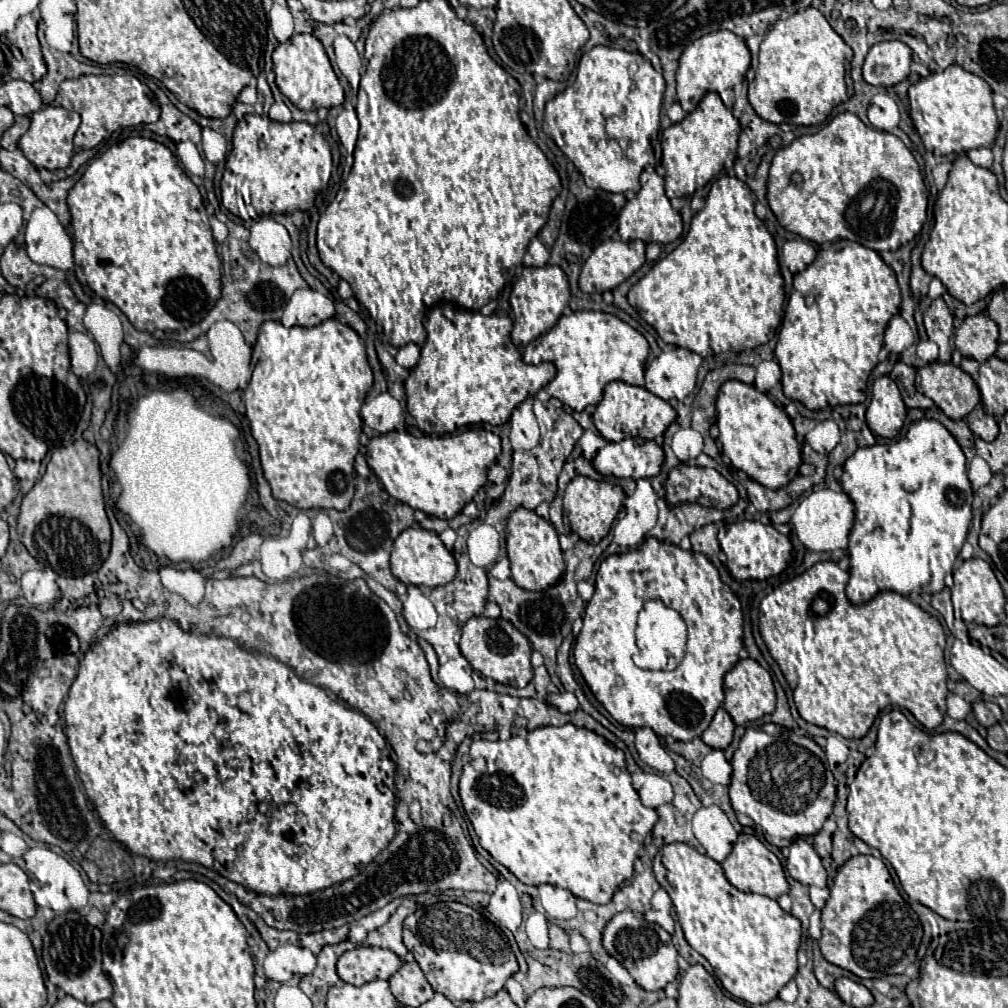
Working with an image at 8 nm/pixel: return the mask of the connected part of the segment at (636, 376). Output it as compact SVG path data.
M572 312L558 320L554 328L538 336L524 348L524 362L540 364L550 360L556 364L554 380L544 388L552 398L558 398L564 406L570 406L576 412L582 412L590 404L598 404L604 394L604 386L614 380L626 384L644 386L644 366L650 346L646 338L606 312Z

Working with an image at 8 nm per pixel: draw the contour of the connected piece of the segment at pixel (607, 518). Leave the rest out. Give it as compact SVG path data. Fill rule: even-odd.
M574 476L564 492L564 514L570 520L570 530L576 532L582 540L598 544L612 528L616 514L622 508L626 494L618 484L606 480L592 480L588 476Z

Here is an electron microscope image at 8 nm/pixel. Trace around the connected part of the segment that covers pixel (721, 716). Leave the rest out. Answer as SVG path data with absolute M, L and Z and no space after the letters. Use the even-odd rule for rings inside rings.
M718 708L712 724L708 726L708 730L702 734L702 740L712 746L712 748L718 748L718 750L726 750L728 744L732 742L732 736L734 736L734 722L732 718L728 716L728 712L724 708Z

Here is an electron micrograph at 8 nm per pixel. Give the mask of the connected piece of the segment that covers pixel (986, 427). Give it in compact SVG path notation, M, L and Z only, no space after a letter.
M982 406L974 408L966 416L966 422L968 422L972 434L978 436L978 438L982 438L982 440L986 440L986 442L992 442L998 436L998 424L996 424L996 420L990 414L986 414Z

